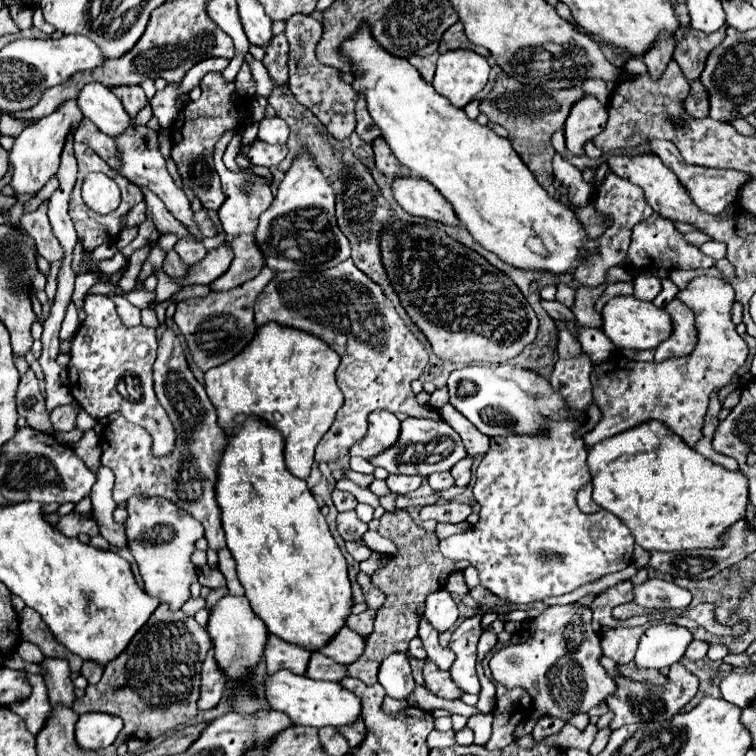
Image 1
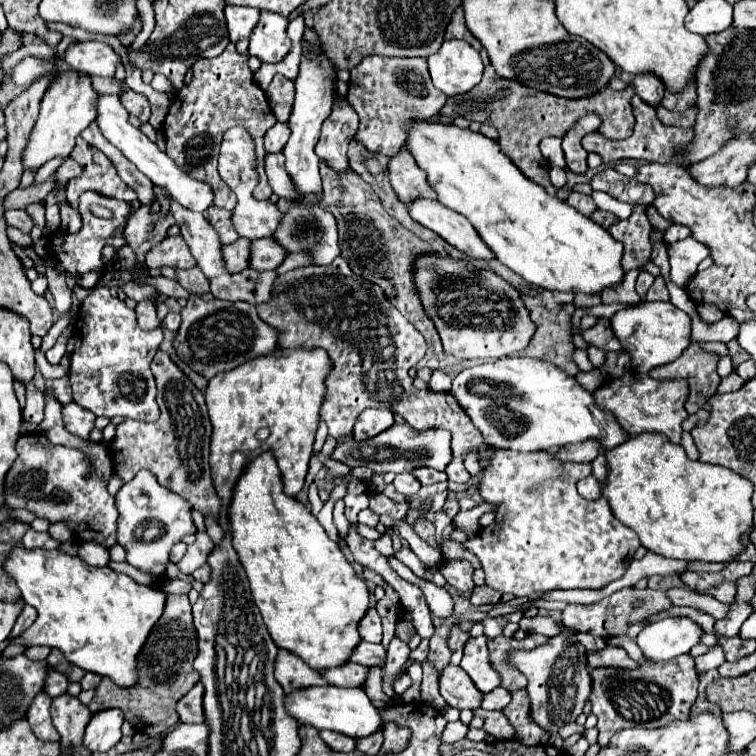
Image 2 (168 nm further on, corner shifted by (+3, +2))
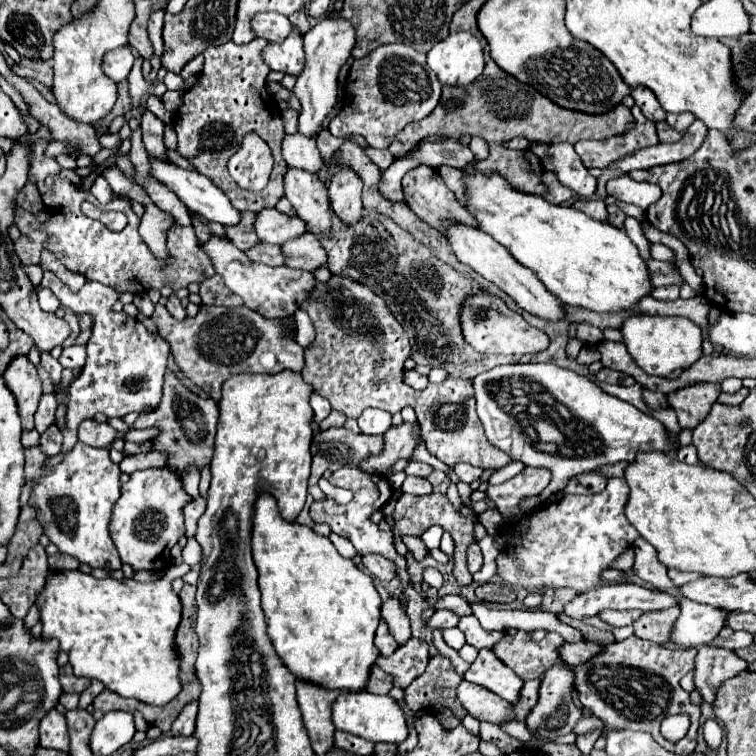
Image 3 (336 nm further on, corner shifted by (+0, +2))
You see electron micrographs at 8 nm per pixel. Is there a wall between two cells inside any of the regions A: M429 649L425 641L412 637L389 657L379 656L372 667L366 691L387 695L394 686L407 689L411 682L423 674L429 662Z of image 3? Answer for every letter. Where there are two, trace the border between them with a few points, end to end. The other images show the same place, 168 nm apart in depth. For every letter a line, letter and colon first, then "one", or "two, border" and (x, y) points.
A: two, border (376, 665), (393, 678), (394, 685)

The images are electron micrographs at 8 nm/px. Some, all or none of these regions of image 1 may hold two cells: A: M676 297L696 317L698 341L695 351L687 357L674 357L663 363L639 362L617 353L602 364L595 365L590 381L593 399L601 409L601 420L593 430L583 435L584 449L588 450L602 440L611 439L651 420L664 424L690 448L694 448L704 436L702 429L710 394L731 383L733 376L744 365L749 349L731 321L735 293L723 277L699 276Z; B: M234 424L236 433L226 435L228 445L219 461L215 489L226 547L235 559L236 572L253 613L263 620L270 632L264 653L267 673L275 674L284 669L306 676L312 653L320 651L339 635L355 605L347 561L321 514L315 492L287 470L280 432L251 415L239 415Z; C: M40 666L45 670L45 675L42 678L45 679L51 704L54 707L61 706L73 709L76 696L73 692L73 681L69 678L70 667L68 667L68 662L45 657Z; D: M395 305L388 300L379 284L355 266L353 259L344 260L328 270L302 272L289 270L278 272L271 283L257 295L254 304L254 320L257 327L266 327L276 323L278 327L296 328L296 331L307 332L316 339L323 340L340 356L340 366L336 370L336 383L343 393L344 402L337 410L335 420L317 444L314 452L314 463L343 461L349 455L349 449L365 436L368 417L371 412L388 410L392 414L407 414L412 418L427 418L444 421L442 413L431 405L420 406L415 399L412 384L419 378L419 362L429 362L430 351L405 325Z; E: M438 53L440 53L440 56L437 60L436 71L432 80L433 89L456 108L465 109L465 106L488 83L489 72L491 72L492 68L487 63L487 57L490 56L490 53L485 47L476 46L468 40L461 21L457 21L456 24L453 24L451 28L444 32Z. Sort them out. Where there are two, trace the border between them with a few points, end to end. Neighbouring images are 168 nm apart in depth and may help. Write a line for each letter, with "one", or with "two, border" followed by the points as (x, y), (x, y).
A: one
B: two, border (270, 635), (277, 635), (287, 642), (305, 647), (311, 653)
C: one
D: one
E: two, border (440, 53), (449, 49), (473, 49), (486, 59)

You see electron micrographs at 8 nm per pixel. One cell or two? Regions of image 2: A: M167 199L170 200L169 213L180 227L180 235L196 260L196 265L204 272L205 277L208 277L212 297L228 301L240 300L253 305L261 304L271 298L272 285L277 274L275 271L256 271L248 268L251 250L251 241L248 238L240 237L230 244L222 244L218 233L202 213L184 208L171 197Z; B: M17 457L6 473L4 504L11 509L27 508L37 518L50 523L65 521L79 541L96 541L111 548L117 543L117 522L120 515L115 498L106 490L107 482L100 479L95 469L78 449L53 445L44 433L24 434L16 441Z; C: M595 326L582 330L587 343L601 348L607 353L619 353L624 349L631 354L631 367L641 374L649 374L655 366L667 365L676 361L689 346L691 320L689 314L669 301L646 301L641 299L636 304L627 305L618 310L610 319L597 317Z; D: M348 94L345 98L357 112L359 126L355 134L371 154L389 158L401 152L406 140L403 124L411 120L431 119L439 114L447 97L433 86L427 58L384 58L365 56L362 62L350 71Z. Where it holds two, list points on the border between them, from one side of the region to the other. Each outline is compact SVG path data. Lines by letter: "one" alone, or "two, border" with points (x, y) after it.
A: two, border (223, 244), (220, 247), (223, 264), (232, 272), (247, 268)
B: one
C: two, border (610, 319), (611, 330), (623, 348)
D: one

